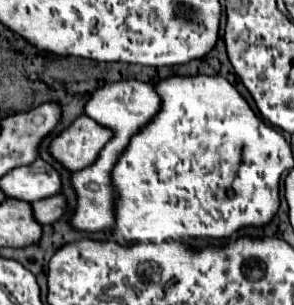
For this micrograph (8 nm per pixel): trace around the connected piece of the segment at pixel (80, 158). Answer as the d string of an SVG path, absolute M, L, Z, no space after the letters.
M88 115L78 117L66 131L50 143L50 153L70 171L80 171L100 155L100 149L112 139L112 131L92 121Z

